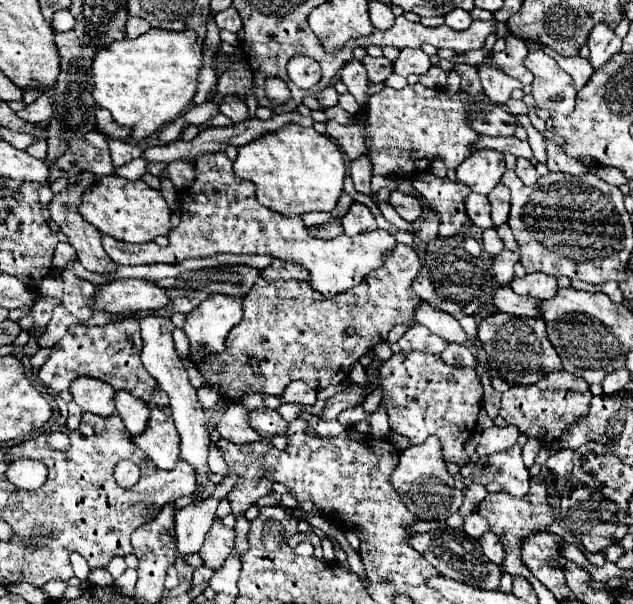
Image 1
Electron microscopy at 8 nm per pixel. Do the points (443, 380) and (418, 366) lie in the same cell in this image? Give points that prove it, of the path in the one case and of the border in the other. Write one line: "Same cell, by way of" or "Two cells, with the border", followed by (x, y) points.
Same cell, by way of (431, 376)

